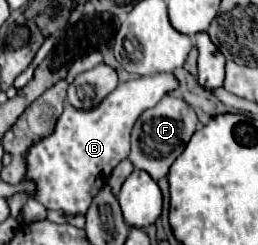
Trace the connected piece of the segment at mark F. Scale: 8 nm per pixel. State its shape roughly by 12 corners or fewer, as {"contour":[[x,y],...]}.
{"contour":[[163,97],[131,131],[129,159],[165,177],[197,129],[191,105]]}

